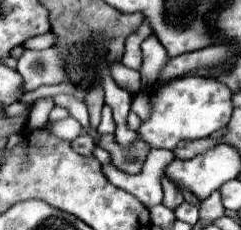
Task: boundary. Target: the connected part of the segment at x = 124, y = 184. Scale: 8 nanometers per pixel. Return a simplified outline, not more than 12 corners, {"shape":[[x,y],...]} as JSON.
{"shape":[[151,149],[141,173],[113,165],[103,173],[115,187],[135,195],[147,209],[163,199],[163,167],[173,151]]}

